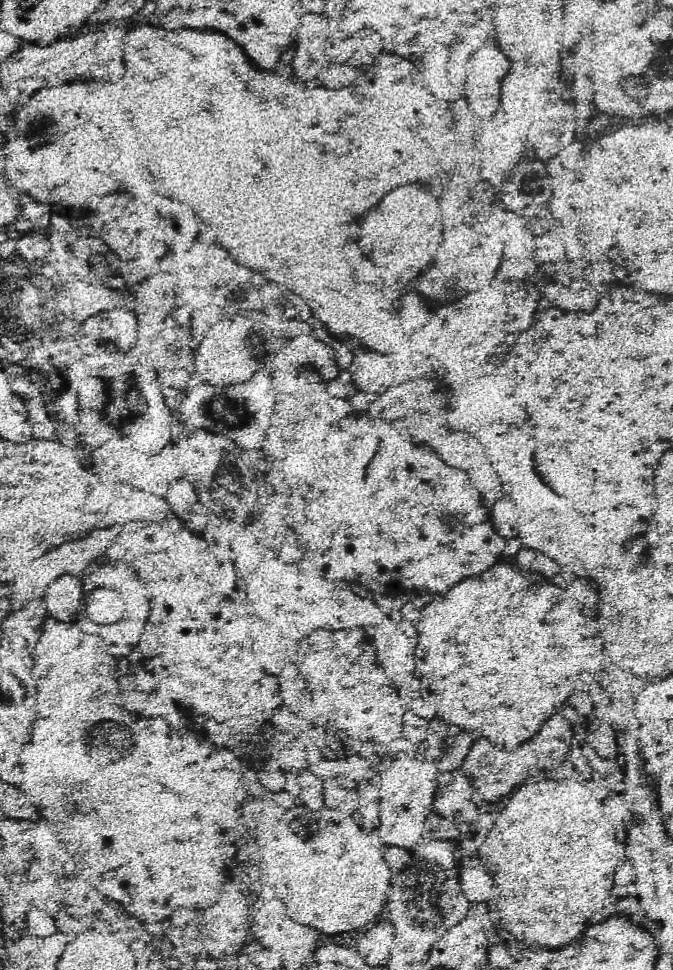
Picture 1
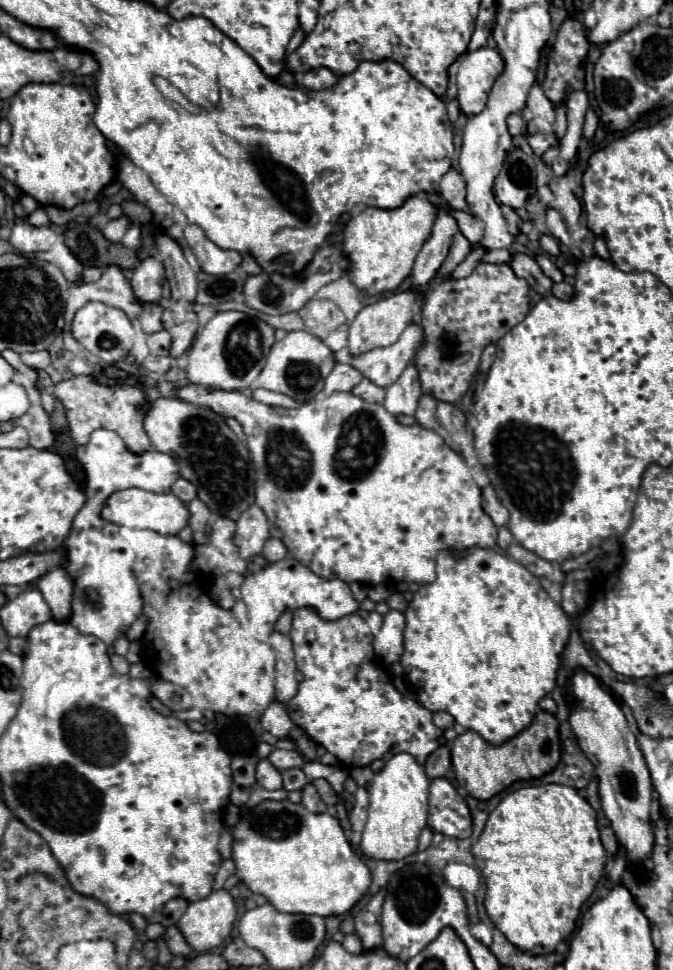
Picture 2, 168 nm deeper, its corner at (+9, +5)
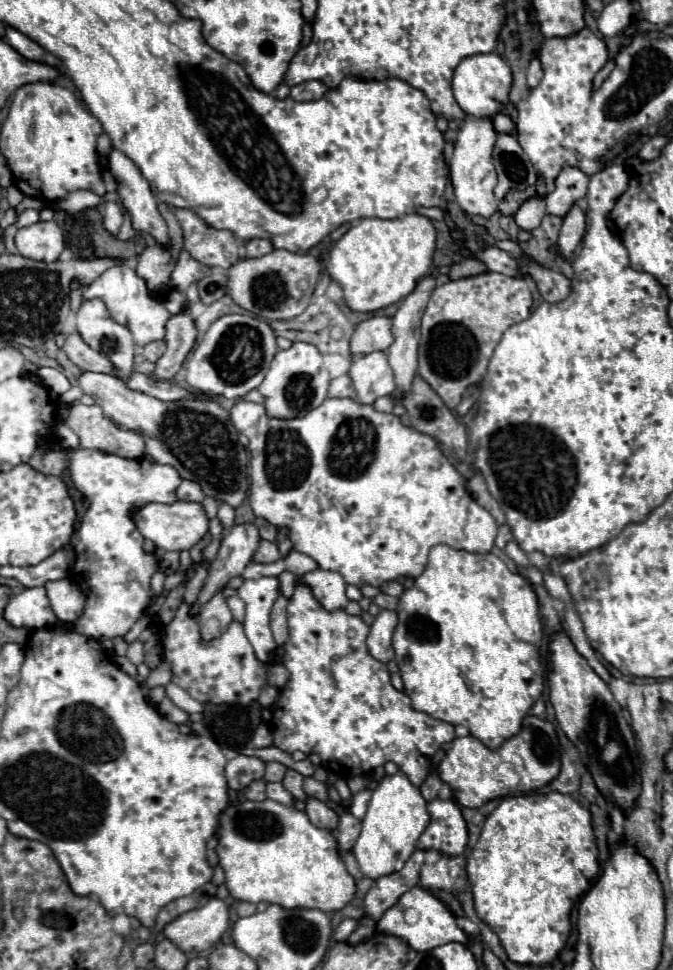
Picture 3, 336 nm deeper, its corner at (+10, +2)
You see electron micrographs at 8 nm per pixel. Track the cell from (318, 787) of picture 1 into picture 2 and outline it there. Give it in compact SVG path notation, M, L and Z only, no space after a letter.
M307 784L303 788L303 806L307 806L307 810L311 810L313 814L323 814L327 812L327 806L323 804L323 800L319 798L317 790L313 784Z

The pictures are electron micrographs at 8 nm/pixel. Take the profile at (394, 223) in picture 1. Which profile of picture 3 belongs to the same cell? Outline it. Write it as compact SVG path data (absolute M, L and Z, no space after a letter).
M408 213L400 219L360 219L358 225L350 227L332 247L328 257L330 277L344 289L346 305L354 311L378 311L400 299L404 299L416 285L416 281L426 275L432 267L432 255L436 245L436 229L432 221L420 213Z

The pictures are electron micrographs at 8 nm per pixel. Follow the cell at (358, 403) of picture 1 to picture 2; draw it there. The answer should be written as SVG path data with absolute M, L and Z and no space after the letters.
M363 378L351 392L353 392L355 396L363 398L365 402L375 402L375 404L381 404L383 398L385 398L385 390L379 388L379 386L375 386L373 382L369 382L369 380L365 380L365 378Z

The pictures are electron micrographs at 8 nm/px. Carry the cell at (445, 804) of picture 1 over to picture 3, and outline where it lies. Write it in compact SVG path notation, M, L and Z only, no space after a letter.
M432 799L428 803L430 825L422 833L420 849L438 849L444 855L460 855L468 843L468 829L454 799Z

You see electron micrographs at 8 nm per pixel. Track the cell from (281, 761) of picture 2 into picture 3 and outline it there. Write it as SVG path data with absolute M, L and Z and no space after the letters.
M266 763L264 779L266 781L282 781L284 773L286 773L286 767L282 763Z

